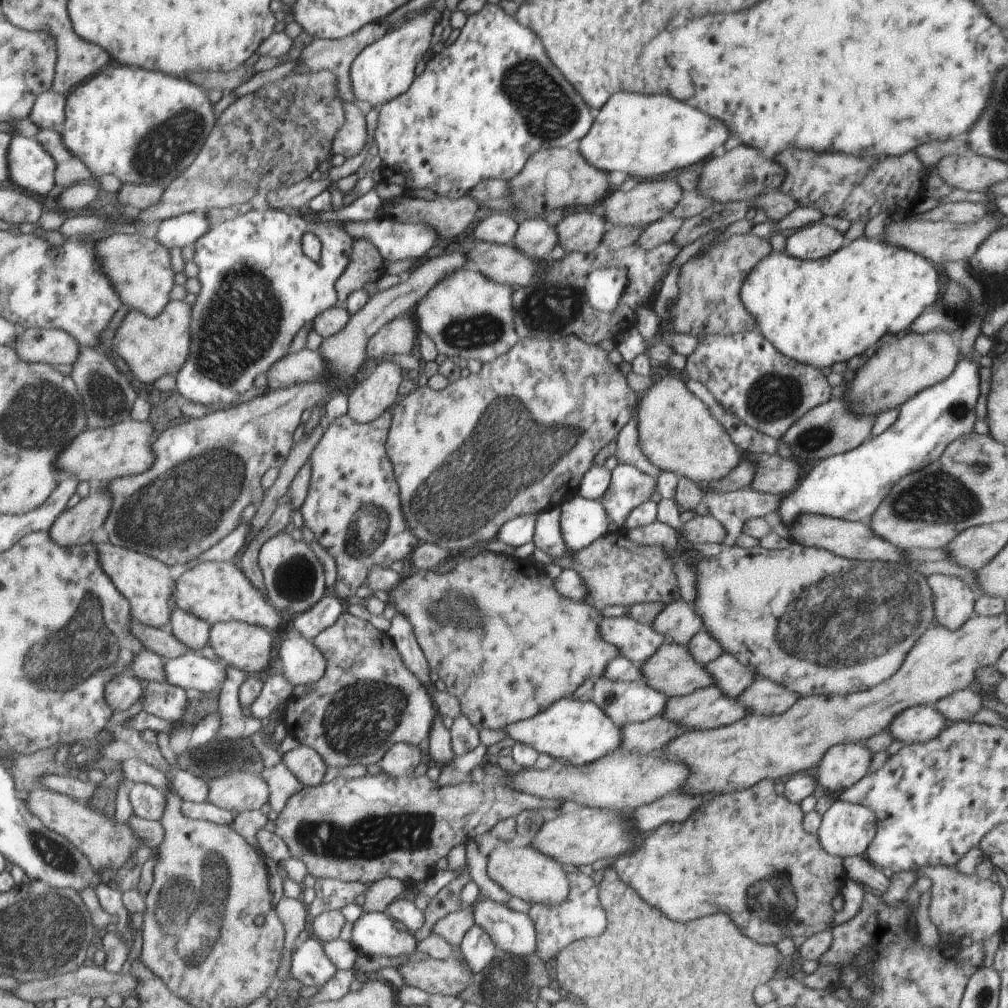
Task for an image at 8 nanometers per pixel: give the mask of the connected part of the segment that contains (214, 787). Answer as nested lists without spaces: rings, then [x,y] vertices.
[[[238,772],[220,776],[208,782],[210,794],[207,802],[219,808],[230,810],[232,813],[244,813],[247,811],[261,810],[262,806],[269,800],[269,787],[266,785],[261,774],[250,772]]]

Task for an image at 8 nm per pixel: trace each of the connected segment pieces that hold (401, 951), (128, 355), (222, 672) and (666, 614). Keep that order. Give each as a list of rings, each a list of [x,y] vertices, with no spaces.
[[[382,912],[362,914],[352,928],[351,942],[366,957],[388,957],[414,954],[417,941],[409,931],[400,932],[392,918]]]
[[[174,300],[156,317],[148,317],[138,310],[131,310],[115,335],[115,348],[103,348],[110,358],[120,358],[130,367],[134,383],[150,385],[164,375],[177,375],[191,356],[193,342],[193,306],[182,300]]]
[[[190,650],[179,658],[166,660],[166,681],[186,691],[208,693],[220,689],[227,678],[228,664],[221,659],[204,658],[201,651]]]
[[[679,600],[666,605],[652,626],[667,642],[688,645],[705,625],[692,604]]]

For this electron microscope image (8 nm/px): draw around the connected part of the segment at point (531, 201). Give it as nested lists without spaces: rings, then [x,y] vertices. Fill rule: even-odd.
[[[573,146],[536,152],[530,156],[518,176],[508,181],[511,187],[511,196],[508,199],[515,204],[510,213],[517,216],[522,210],[545,217],[557,208],[569,209],[572,206],[589,208],[594,202],[600,202],[608,196],[608,189],[611,188],[608,176],[605,171],[590,165]]]

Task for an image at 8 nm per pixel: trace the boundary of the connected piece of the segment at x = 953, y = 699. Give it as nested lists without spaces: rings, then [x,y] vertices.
[[[972,687],[954,692],[937,700],[934,708],[949,722],[972,721],[974,715],[983,709],[983,698]]]

